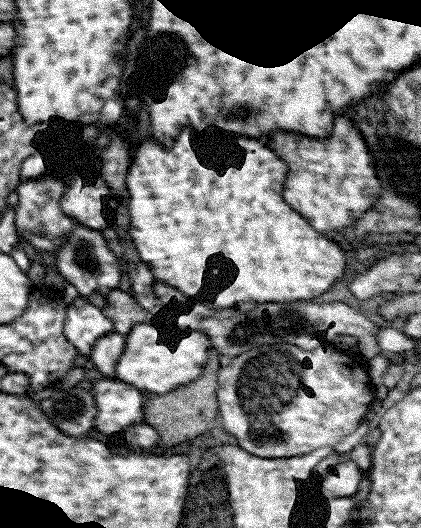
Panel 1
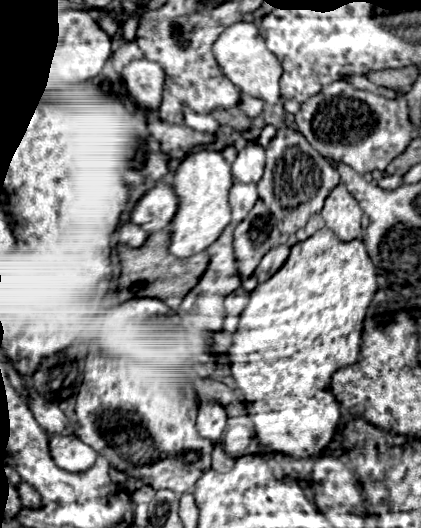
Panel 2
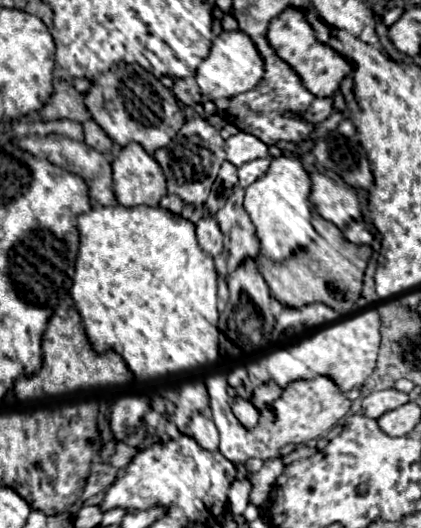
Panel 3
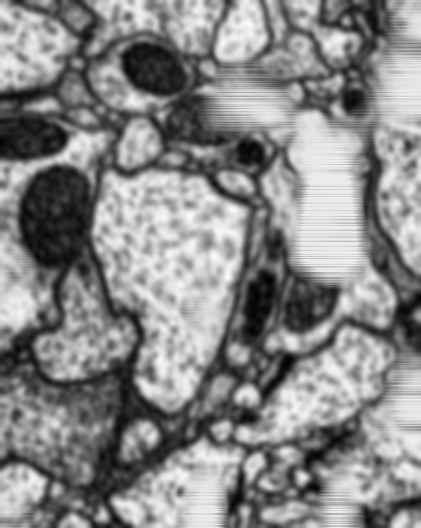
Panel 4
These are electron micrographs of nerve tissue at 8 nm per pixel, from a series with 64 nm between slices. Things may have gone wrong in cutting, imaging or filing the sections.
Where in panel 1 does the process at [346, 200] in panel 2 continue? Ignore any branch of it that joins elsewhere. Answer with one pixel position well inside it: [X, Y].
[88, 201]

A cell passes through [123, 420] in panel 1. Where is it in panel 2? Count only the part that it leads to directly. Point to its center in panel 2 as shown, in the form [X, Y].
[154, 211]

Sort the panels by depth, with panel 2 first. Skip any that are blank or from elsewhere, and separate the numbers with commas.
2, 4, 3, 1

